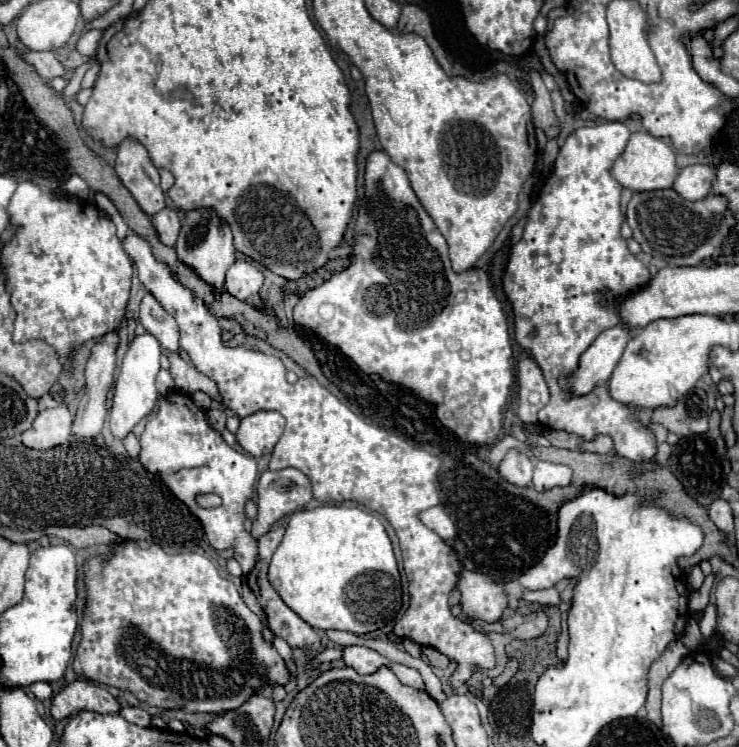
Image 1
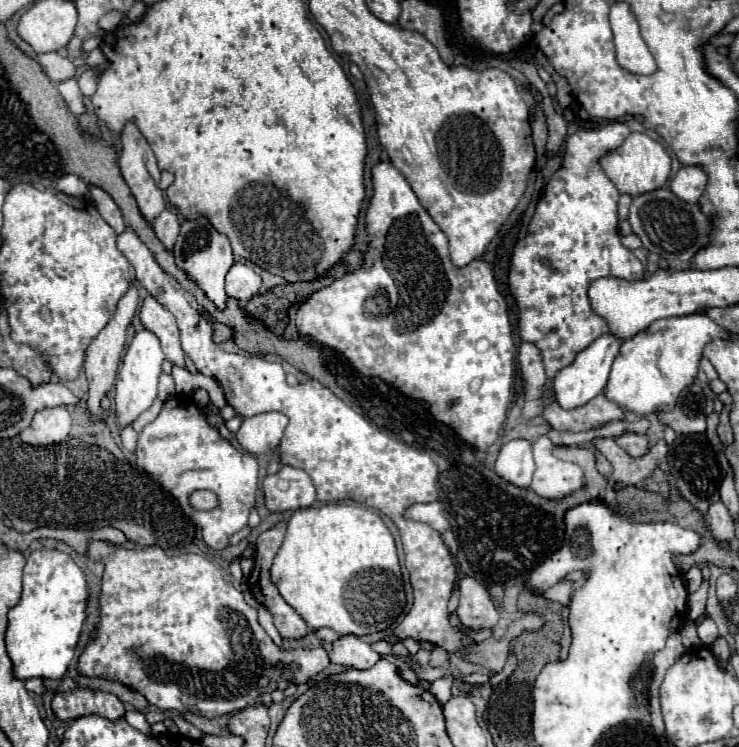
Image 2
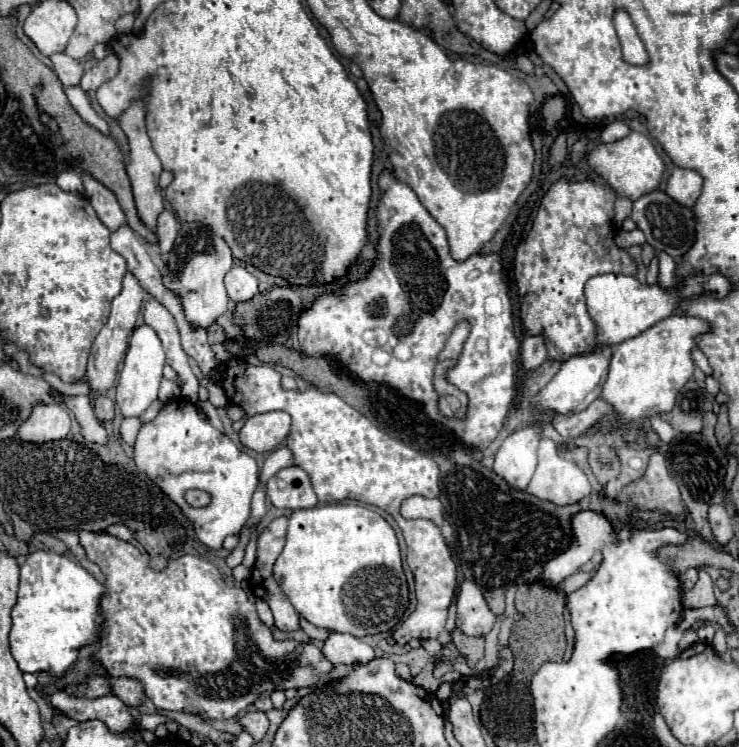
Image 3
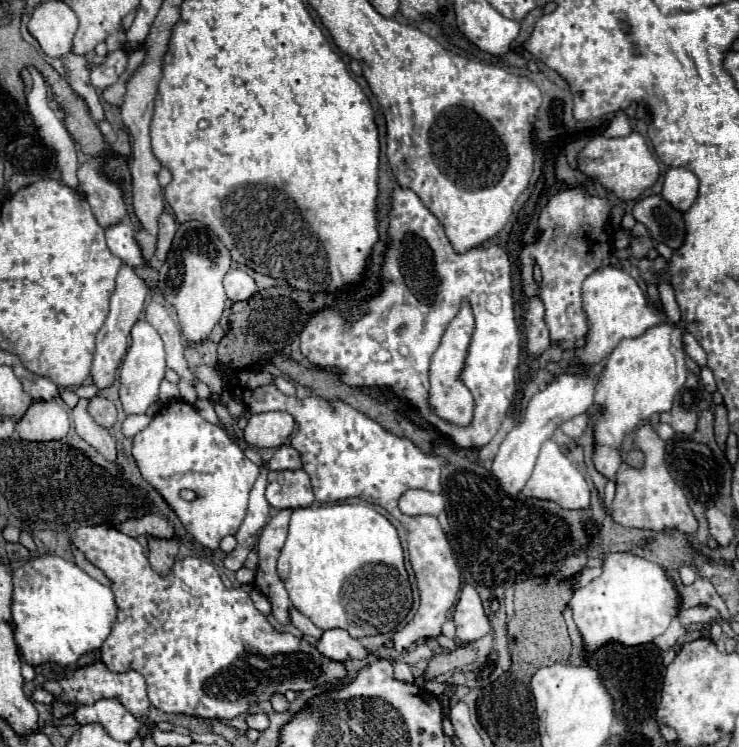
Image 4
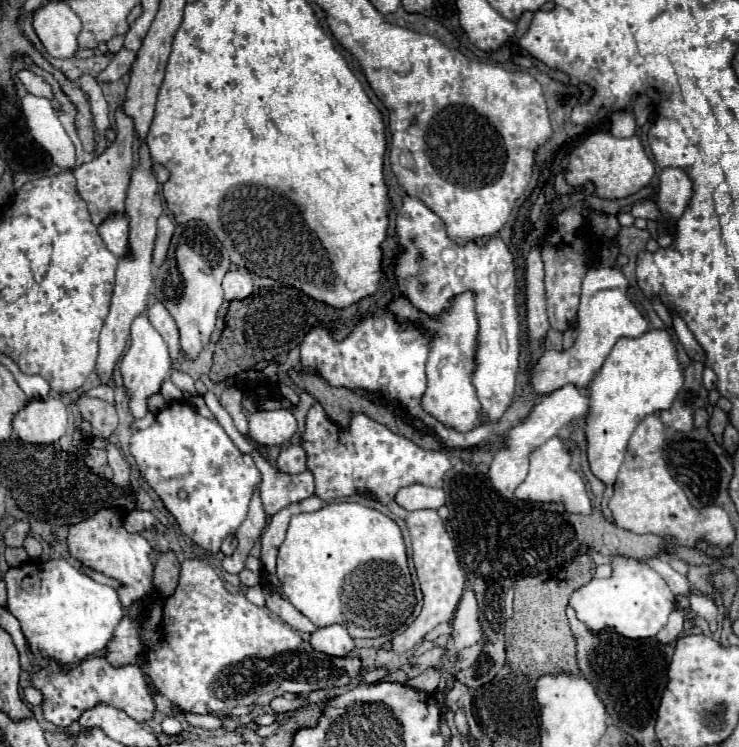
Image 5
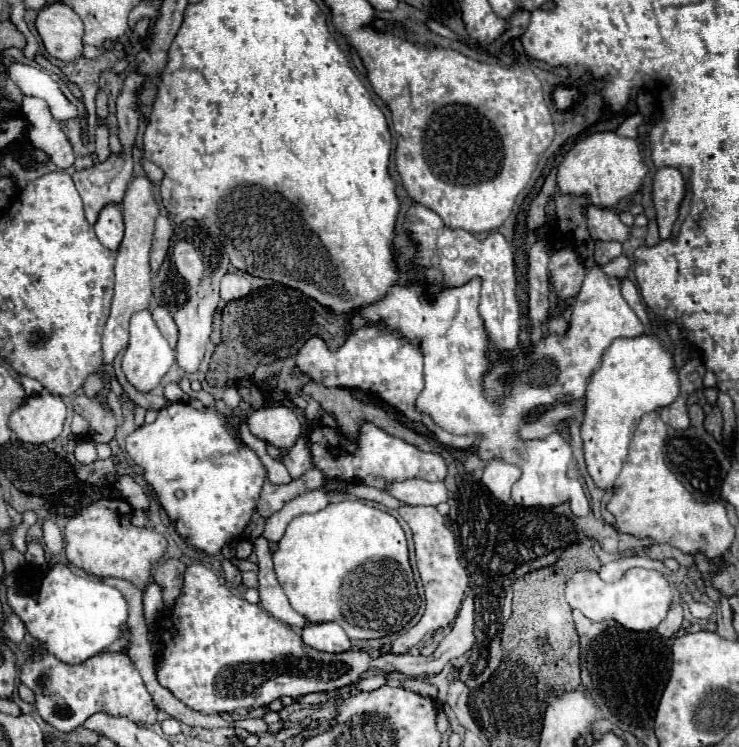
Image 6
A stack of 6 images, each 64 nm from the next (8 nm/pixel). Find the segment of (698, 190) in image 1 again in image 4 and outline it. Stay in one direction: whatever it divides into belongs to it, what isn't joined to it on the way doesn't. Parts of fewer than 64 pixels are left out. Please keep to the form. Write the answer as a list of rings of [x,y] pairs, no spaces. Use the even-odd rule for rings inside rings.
[[[670,168],[664,176],[662,196],[674,208],[686,212],[698,198],[698,178],[686,168]]]

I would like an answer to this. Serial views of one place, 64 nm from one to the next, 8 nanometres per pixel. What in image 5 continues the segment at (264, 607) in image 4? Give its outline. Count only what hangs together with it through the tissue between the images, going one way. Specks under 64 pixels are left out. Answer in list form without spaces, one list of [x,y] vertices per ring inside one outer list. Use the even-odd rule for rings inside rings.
[[[252,586],[252,588],[248,588],[246,598],[248,598],[252,604],[260,606],[260,608],[266,606],[266,598],[264,598],[264,592],[262,592],[262,586]]]

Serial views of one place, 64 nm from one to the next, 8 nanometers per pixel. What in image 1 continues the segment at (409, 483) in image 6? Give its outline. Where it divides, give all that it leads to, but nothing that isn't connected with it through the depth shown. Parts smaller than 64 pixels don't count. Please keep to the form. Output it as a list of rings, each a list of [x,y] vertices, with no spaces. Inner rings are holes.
[[[434,506],[434,508],[424,510],[420,514],[420,520],[424,526],[434,530],[442,540],[454,540],[456,538],[456,526],[448,518],[448,514],[442,510],[442,506]]]

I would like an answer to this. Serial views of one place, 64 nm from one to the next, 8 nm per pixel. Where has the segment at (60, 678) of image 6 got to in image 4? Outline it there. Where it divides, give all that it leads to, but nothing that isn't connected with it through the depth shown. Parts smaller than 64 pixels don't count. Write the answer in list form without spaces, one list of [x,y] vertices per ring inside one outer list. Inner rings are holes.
[[[104,664],[84,666],[84,668],[76,670],[76,674],[70,680],[46,682],[44,688],[56,696],[56,702],[52,704],[56,718],[62,718],[62,716],[70,714],[78,704],[94,704],[100,698],[116,698],[116,700],[120,700],[120,704],[126,710],[130,710],[136,718],[144,718],[148,714],[148,706],[150,706],[150,700],[146,698],[146,682],[144,682],[142,674],[138,674],[138,672],[114,674]]]

